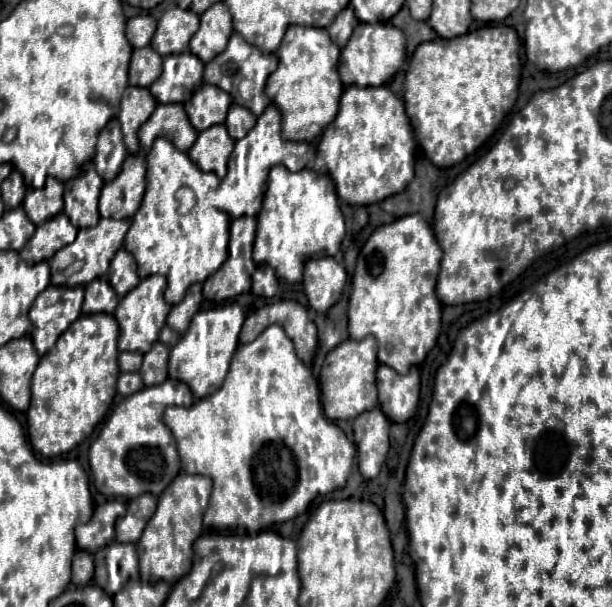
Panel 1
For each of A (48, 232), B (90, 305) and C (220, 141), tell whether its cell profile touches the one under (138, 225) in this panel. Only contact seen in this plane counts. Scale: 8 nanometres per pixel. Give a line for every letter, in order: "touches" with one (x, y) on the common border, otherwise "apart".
A: apart
B: apart
C: touches (201, 169)

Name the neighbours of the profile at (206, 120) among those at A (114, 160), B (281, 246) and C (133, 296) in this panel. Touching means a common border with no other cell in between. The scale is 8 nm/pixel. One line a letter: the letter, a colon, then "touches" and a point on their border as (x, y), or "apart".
A: apart
B: apart
C: apart

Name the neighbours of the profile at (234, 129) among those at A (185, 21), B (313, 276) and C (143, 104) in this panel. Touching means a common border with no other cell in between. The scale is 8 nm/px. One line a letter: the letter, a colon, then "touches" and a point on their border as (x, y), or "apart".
A: apart
B: apart
C: apart

